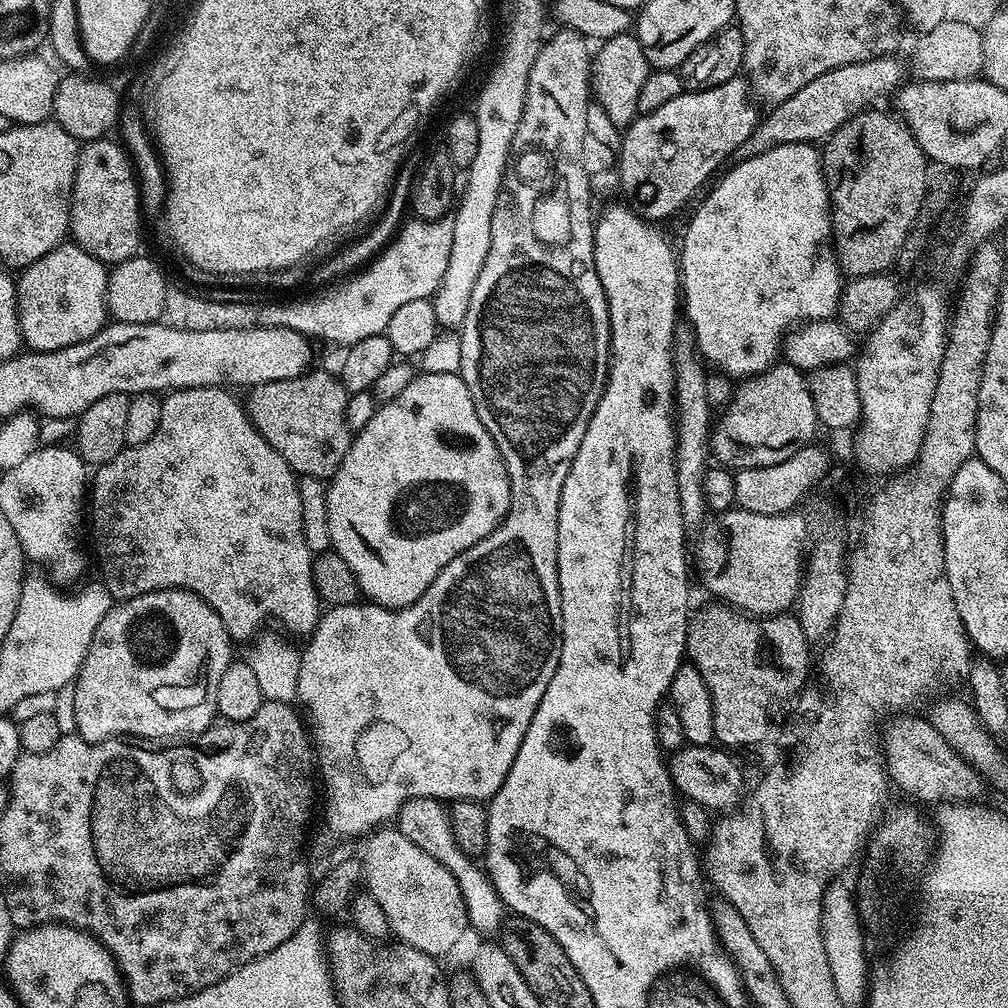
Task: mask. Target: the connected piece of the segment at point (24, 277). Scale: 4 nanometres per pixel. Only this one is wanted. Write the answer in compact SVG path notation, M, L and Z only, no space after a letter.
M75 242L59 244L50 254L38 258L38 262L28 265L18 276L17 307L20 309L20 328L22 340L29 344L32 352L53 352L66 346L74 346L78 342L86 342L86 338L94 338L109 319L108 305L108 273L109 269L101 260L86 254Z

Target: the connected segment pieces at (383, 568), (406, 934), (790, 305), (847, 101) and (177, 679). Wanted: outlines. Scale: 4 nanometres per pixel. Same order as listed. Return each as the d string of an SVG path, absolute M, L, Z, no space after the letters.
M421 371L413 375L410 386L406 386L406 390L398 394L398 398L383 401L377 407L374 418L370 418L370 422L366 422L363 430L353 435L350 450L346 458L342 458L342 466L338 466L338 470L326 485L328 494L326 514L329 515L331 551L342 557L356 575L359 591L371 603L379 604L382 608L405 608L418 598L422 598L430 582L438 578L441 570L455 556L462 554L462 550L474 546L474 542L486 538L486 534L490 534L500 525L500 521L504 519L510 506L510 478L504 459L494 438L490 438L486 426L482 426L482 418L478 418L478 410L474 410L474 398L470 398L470 390L459 374L430 374Z
M381 827L373 831L364 842L362 876L366 881L366 892L374 898L374 902L378 902L378 906L382 906L386 922L390 922L392 927L391 935L397 936L395 939L399 943L409 944L414 950L422 950L422 954L443 958L463 938L464 931L470 928L464 899L458 890L458 882L454 882L454 874L450 874L442 862L430 858L426 850L414 846L414 842L410 842L410 838L406 838L399 827Z
M784 176L784 184L760 184L760 188L756 188L758 184L723 184L719 179L711 185L712 193L701 202L696 208L696 213L692 216L692 221L688 224L688 229L684 232L684 245L679 245L678 248L678 267L680 270L680 287L682 289L682 312L688 315L688 324L692 327L692 336L696 339L696 348L700 351L698 354L699 359L703 361L705 365L713 364L712 368L717 373L723 373L729 378L737 378L736 376L742 376L740 378L753 378L759 375L760 372L767 371L773 364L777 363L778 357L782 352L782 345L784 343L785 336L789 331L795 329L797 326L803 325L810 320L831 320L837 315L840 307L840 294L842 291L842 269L840 262L836 258L836 249L832 242L832 203L828 197L828 183L824 181L824 176Z
M895 55L879 56L866 62L838 66L834 70L826 70L826 74L818 74L814 82L806 82L798 94L790 94L790 98L779 101L768 117L761 119L756 128L738 146L735 154L737 161L749 160L758 154L766 154L774 146L783 144L811 144L823 142L831 136L838 126L842 126L850 118L860 112L871 109L875 100L897 91L905 83L904 68L896 61Z
M167 588L119 601L104 615L94 632L84 665L74 681L77 733L88 744L101 744L109 738L172 742L177 738L192 738L188 736L199 732L200 735L207 733L218 716L218 681L222 670L234 659L232 647L233 641L216 611L185 588Z

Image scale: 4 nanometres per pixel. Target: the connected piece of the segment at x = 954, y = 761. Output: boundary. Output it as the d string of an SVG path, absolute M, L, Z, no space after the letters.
M928 718L901 719L889 744L886 744L886 767L893 785L908 796L928 804L952 806L957 802L976 802L984 792L985 781L967 761L948 744Z

